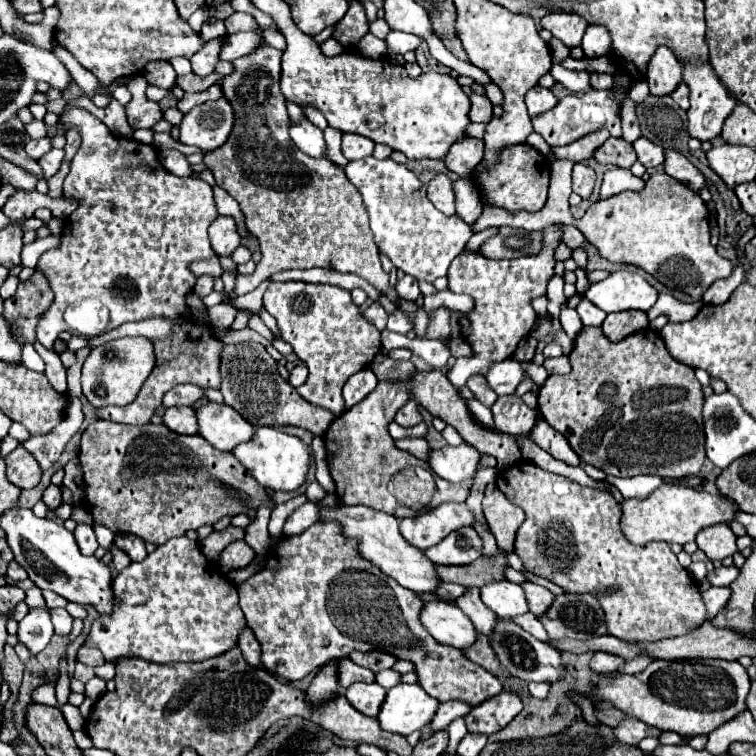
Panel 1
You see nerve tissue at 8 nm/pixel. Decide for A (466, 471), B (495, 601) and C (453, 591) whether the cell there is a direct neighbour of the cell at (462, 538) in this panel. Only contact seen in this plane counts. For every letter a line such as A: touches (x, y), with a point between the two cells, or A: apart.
A: apart
B: apart
C: apart

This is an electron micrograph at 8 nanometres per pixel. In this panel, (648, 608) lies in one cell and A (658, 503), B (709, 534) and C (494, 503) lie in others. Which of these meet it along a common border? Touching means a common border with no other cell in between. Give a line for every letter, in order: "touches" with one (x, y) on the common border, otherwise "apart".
A: touches (629, 540)
B: apart
C: touches (515, 505)

